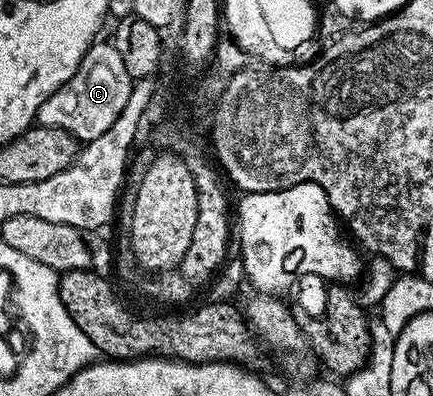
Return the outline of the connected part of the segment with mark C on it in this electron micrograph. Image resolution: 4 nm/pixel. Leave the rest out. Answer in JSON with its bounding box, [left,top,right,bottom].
[36,39,134,142]

